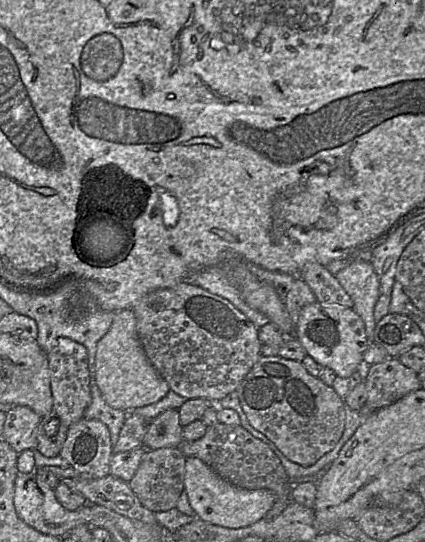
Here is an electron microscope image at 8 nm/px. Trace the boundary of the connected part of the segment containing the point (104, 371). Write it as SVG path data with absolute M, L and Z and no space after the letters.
M131 308L115 312L111 325L97 342L95 361L90 372L103 400L112 408L131 411L157 402L170 390L148 360L136 333L136 317Z

